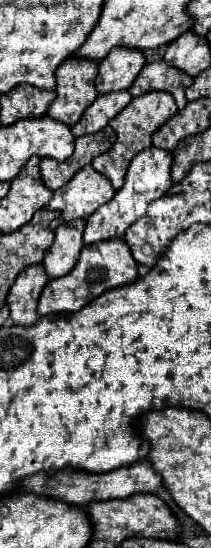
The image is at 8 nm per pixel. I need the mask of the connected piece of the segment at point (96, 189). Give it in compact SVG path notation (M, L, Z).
M91 165L79 169L73 179L55 191L53 199L45 205L51 211L59 211L61 219L87 219L99 205L111 201L115 189L111 181L95 171Z

